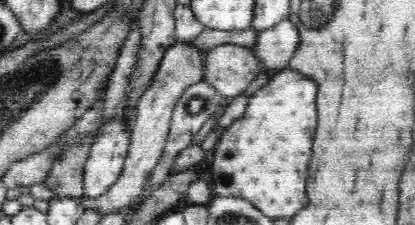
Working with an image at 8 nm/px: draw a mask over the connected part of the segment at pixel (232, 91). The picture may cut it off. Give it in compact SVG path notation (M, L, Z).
M224 44L212 49L207 54L204 70L203 81L229 99L242 95L248 84L265 71L254 52L237 44Z

